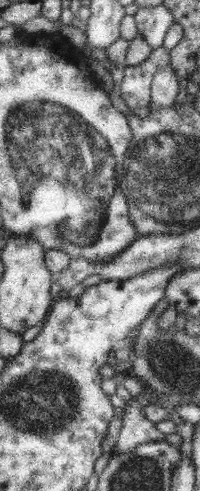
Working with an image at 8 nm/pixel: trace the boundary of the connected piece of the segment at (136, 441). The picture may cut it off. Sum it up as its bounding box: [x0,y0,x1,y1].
[93,396,165,475]

